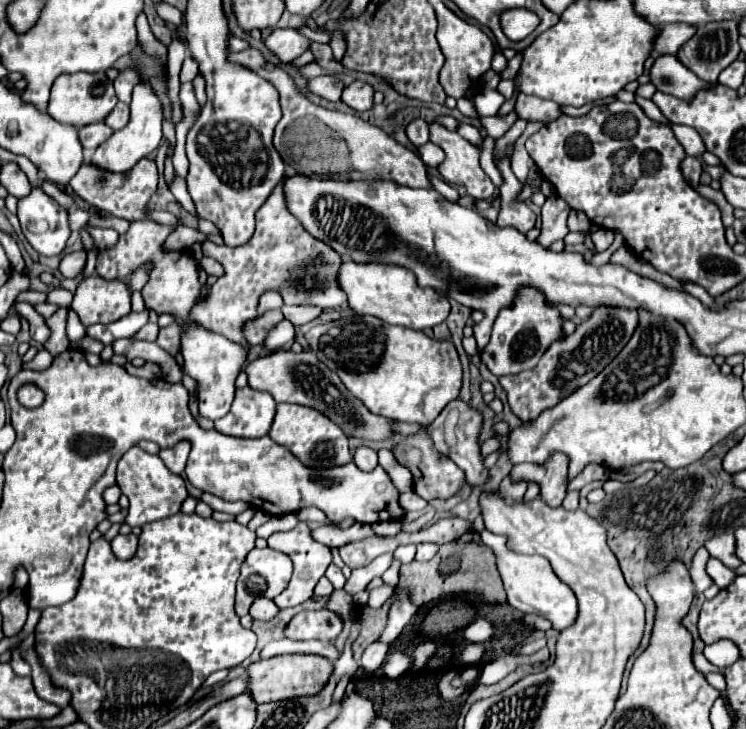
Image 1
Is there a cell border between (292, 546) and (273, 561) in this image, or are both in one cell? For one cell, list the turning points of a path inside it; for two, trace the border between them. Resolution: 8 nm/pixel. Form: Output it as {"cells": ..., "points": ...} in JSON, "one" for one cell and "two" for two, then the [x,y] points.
{"cells":"two","points":[[268,547],[287,554],[293,563],[293,573],[287,589],[283,590],[274,599]]}

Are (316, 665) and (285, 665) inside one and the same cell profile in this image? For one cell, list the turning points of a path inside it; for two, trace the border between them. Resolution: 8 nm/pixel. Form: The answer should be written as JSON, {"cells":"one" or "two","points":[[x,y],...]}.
{"cells":"one","points":[[300,665]]}

